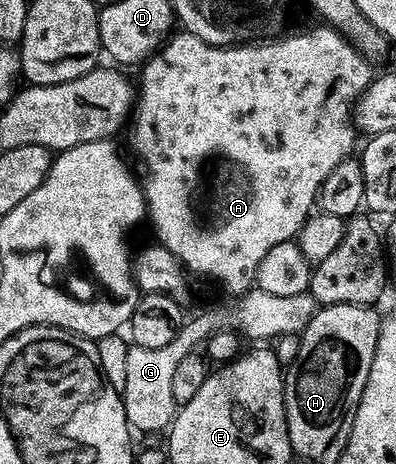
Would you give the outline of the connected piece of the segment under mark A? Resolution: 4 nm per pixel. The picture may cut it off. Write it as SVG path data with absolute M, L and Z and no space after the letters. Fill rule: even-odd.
M317 22L314 28L309 28L306 32L285 35L265 38L260 42L226 45L208 44L203 42L203 38L184 30L170 35L160 50L150 56L140 69L141 84L139 80L131 123L127 128L129 144L133 147L134 154L145 163L145 210L148 223L153 223L153 232L157 235L154 236L156 243L171 250L171 254L175 254L175 258L179 258L181 265L194 277L206 276L207 279L221 284L225 291L223 293L230 297L241 297L254 287L259 266L263 258L267 258L267 250L271 250L271 246L279 246L279 242L293 240L300 233L301 227L314 211L317 193L321 191L331 170L335 170L339 162L354 155L353 143L359 137L359 132L353 123L353 110L357 99L375 79L374 65L361 55L358 48L353 47L353 43L342 32L337 32L324 22Z

